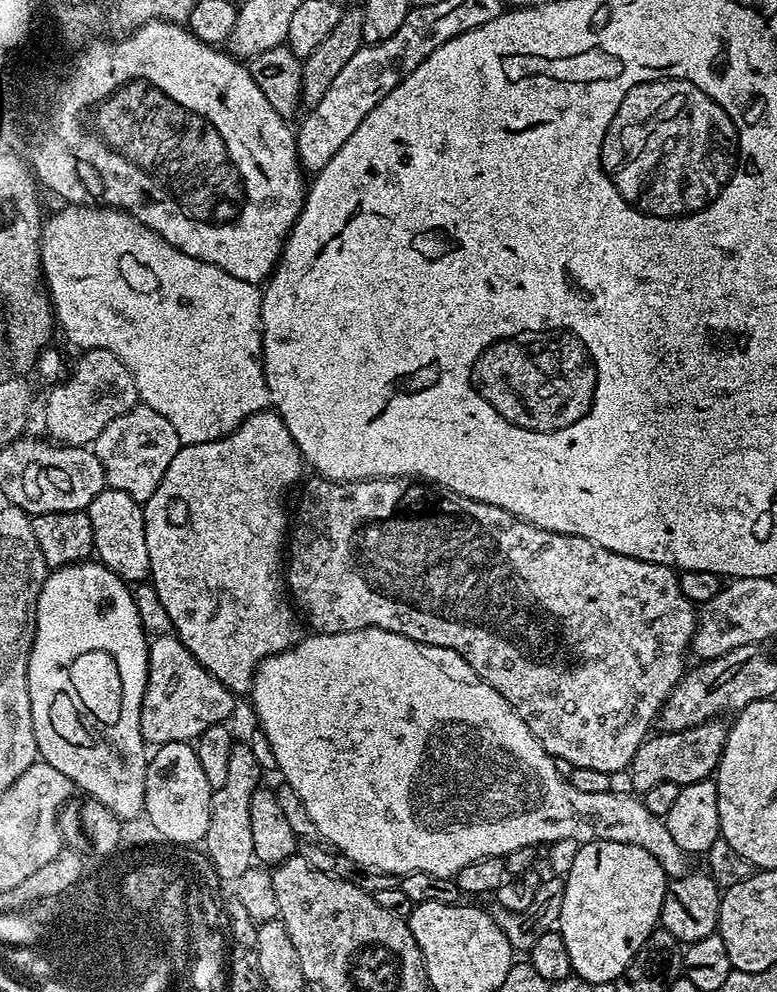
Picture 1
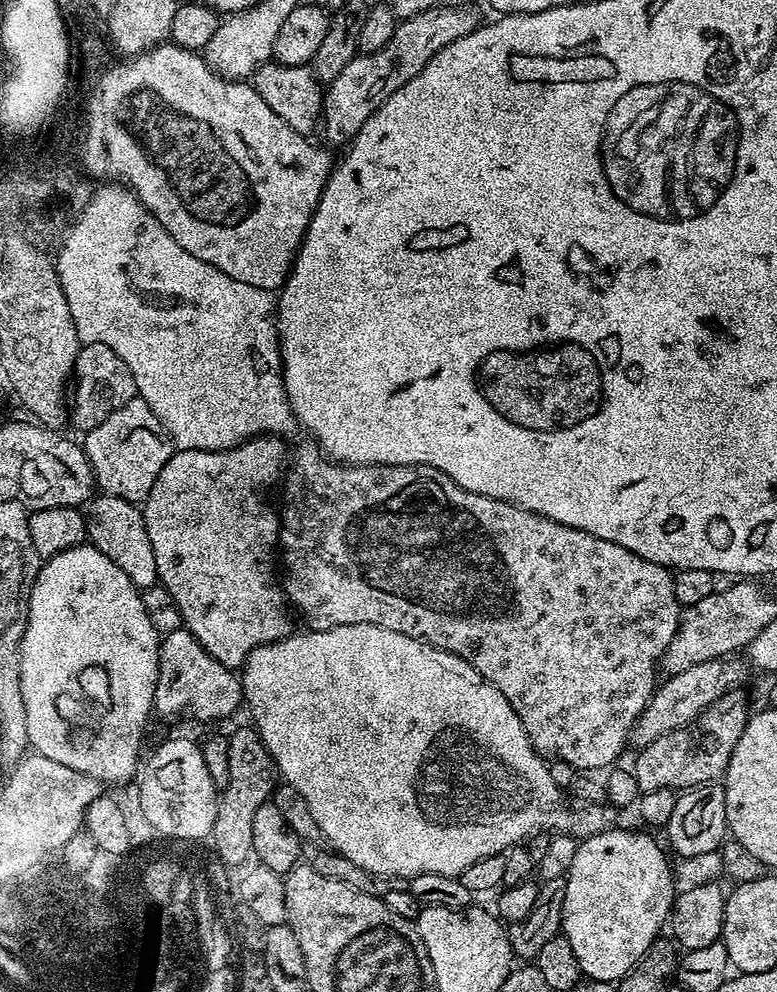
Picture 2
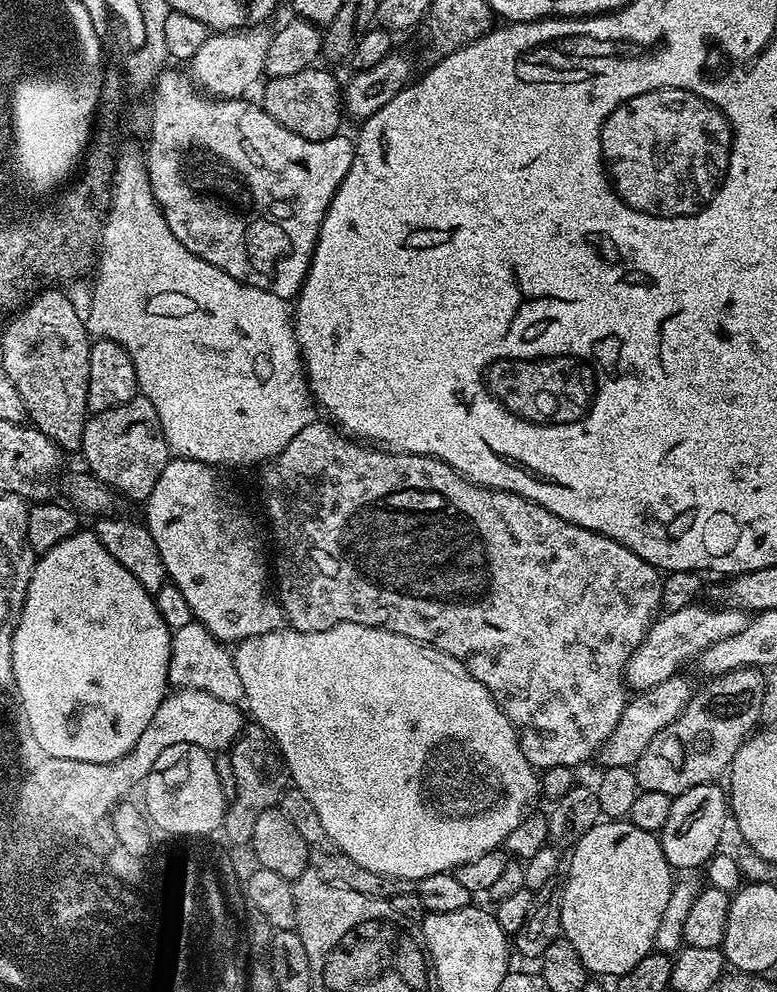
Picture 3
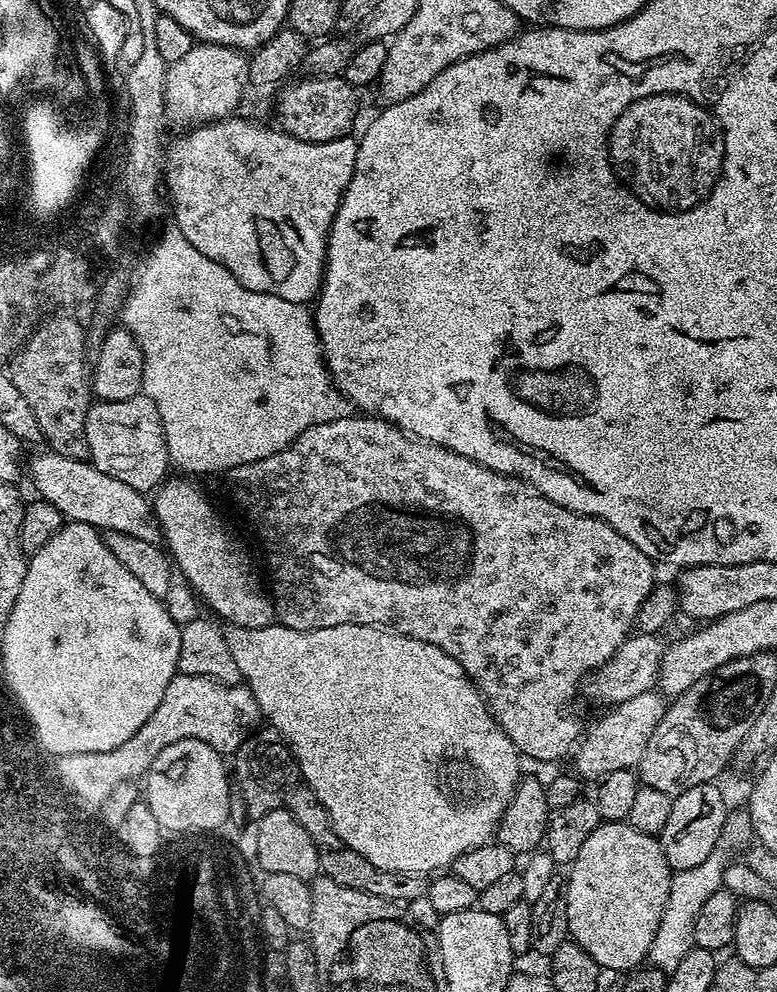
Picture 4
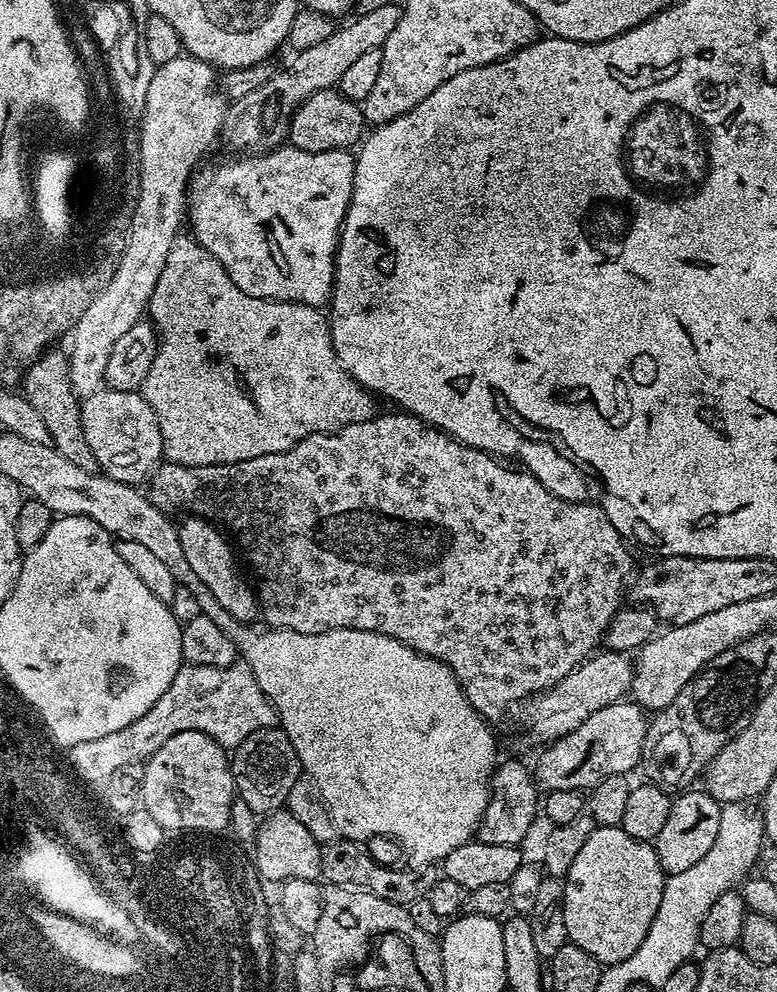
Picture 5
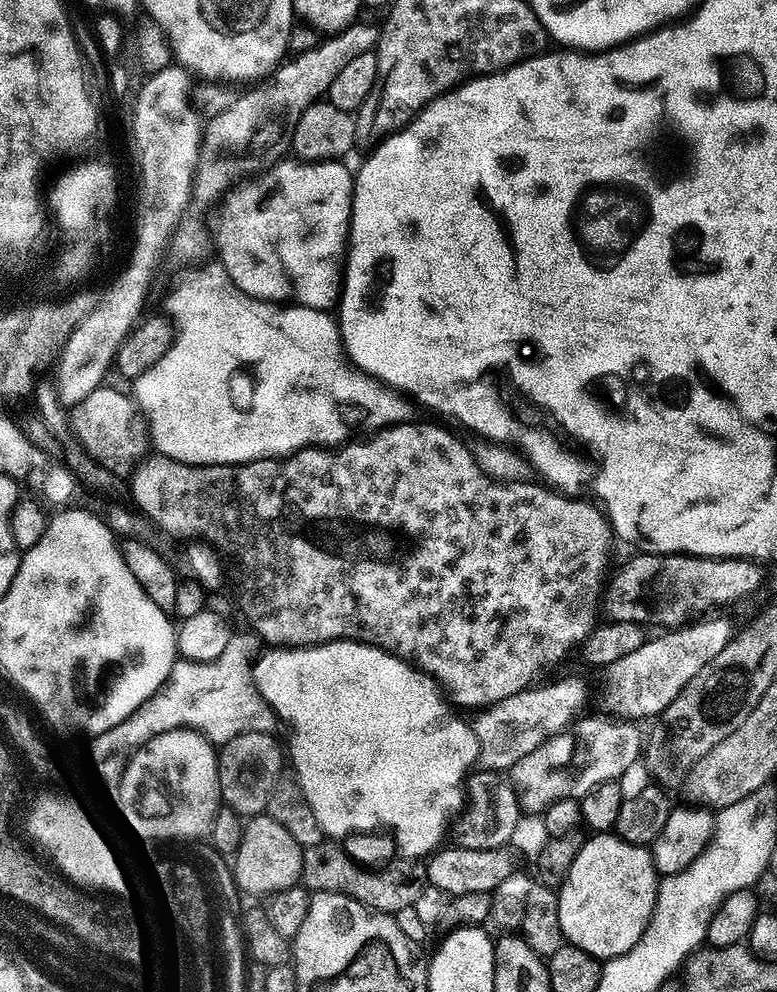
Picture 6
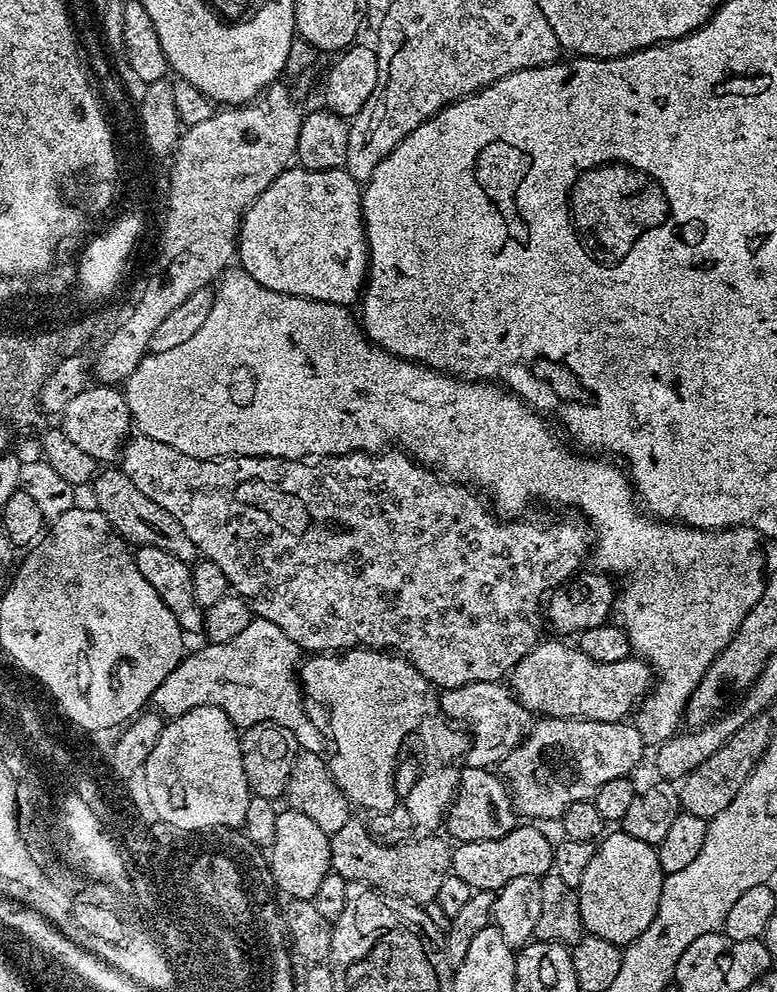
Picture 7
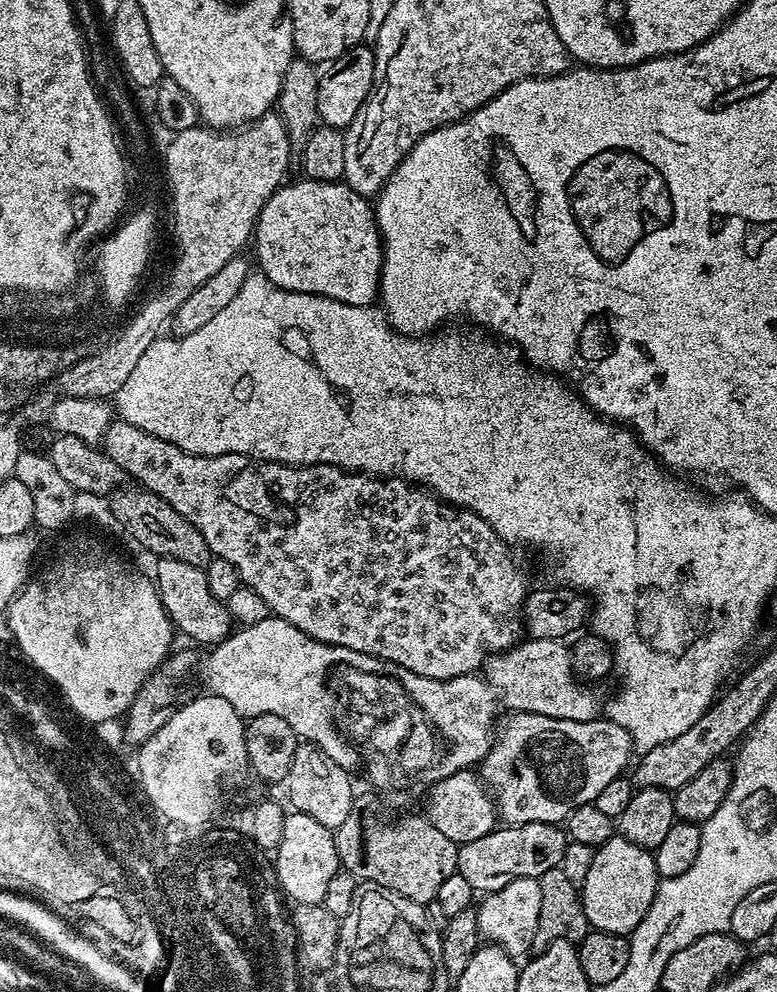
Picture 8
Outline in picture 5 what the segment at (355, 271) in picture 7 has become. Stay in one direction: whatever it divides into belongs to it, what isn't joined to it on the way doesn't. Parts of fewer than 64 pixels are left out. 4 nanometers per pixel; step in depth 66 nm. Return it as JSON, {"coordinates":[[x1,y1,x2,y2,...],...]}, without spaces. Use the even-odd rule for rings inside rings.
{"coordinates":[[281,146,273,148,267,154,248,154,243,158,236,158,240,160,232,160,229,164,220,164,212,173,209,174,208,180,204,180,200,185,195,185,194,191,191,193,190,199,186,205,186,224,187,227,192,227,190,232,191,239,195,240,205,252,209,252,216,261,224,267,226,274,234,282,234,286,238,286,238,290,242,290,246,294,250,294,254,298,262,298,263,300,285,300,291,304,305,304,311,308,323,309,325,305,332,299,332,284,336,281,336,247,340,245,340,227,344,224,344,215,348,213,350,206,350,198,352,197,352,187,354,186,354,170,356,169,356,162,351,151,339,148,338,150,326,150,325,152,311,152,310,150,298,150,291,146]]}

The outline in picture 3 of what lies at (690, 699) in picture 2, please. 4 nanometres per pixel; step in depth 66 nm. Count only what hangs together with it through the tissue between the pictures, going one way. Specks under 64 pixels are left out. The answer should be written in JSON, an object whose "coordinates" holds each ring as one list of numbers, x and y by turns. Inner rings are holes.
{"coordinates":[[677,674,666,678,666,682,658,682,645,692,636,692,629,699,628,705,622,712,622,718,618,718,618,726,614,726,614,734,600,747,598,760,604,768,613,768,614,766,626,766,632,768,642,758,642,750,650,746,654,734,661,732,670,722,674,722,686,710,690,702,694,684,684,677,684,674]]}

